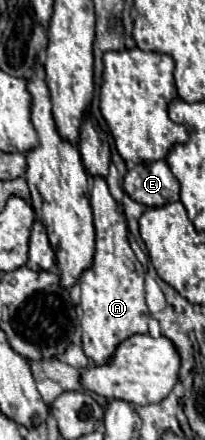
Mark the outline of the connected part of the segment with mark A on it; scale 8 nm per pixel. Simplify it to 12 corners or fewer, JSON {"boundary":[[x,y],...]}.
{"boundary":[[103,177],[81,275],[82,349],[105,363],[147,333],[145,267]]}

